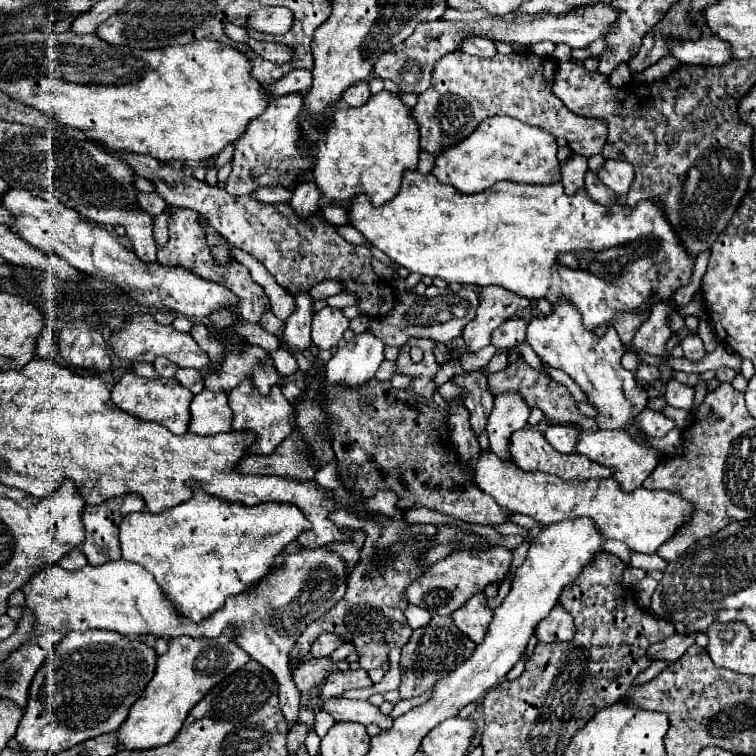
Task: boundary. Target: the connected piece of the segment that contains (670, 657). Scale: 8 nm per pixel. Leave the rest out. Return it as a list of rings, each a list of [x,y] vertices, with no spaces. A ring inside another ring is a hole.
[[[676,633],[670,639],[664,639],[660,643],[654,643],[648,649],[648,655],[650,655],[650,659],[666,659],[666,661],[674,663],[674,661],[678,661],[684,655],[684,651],[694,641],[696,641],[696,635],[686,635],[686,633],[680,635],[680,633]]]

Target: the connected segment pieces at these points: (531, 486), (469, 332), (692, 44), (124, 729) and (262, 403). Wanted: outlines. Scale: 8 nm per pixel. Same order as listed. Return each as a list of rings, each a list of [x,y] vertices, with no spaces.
[[[482,451],[480,459],[474,461],[472,467],[476,485],[510,513],[528,515],[544,527],[564,519],[588,517],[604,539],[618,539],[638,553],[656,553],[656,549],[666,543],[694,511],[688,501],[676,493],[670,495],[670,491],[648,491],[638,487],[636,491],[626,493],[614,479],[564,481],[548,473],[524,473],[518,465],[502,461],[492,451]]]
[[[470,287],[470,289],[478,291],[480,299],[476,317],[466,325],[462,333],[462,339],[466,341],[470,351],[478,351],[490,345],[490,335],[498,325],[502,325],[506,319],[532,305],[530,299],[522,299],[520,295],[514,295],[512,291],[506,291],[502,287]]]
[[[702,35],[698,41],[678,41],[678,43],[672,41],[670,47],[676,59],[680,59],[682,63],[690,63],[690,65],[726,65],[732,59],[730,43],[722,43],[722,39],[714,35]]]
[[[226,629],[216,639],[176,637],[170,641],[168,653],[158,657],[152,681],[142,691],[134,707],[130,707],[126,721],[118,729],[118,751],[146,751],[170,743],[178,735],[190,709],[214,685],[218,685],[224,677],[250,661],[250,655],[246,655],[246,651],[240,651],[240,647],[230,641],[230,633],[234,631]]]
[[[240,383],[238,387],[234,387],[234,391],[228,393],[228,403],[230,403],[230,409],[234,411],[232,429],[252,433],[256,437],[254,445],[248,451],[252,455],[268,455],[294,431],[292,417],[290,417],[294,415],[294,407],[284,397],[280,385],[274,385],[270,395],[258,395],[258,391],[250,387],[250,383]]]

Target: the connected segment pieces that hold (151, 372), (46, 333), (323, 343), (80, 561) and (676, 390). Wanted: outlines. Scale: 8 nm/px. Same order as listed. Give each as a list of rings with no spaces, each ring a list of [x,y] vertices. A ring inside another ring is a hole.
[[[144,362],[134,363],[133,372],[139,376],[143,376],[147,378],[158,378],[159,377],[153,365],[150,363],[144,363]]]
[[[46,327],[46,329],[42,331],[42,335],[38,337],[38,341],[36,341],[36,353],[38,353],[38,357],[42,357],[42,359],[50,359],[50,357],[52,357],[52,351],[54,351],[54,335],[52,335],[52,331]]]
[[[324,307],[322,311],[314,313],[312,319],[312,343],[316,349],[332,349],[340,343],[344,331],[348,329],[350,319],[346,319],[340,311],[332,311]]]
[[[74,549],[74,551],[66,553],[66,555],[58,561],[58,565],[64,567],[66,571],[78,571],[78,569],[82,569],[86,563],[88,563],[88,561],[86,561],[86,557],[82,555],[80,549]]]
[[[670,381],[670,405],[680,409],[690,409],[694,401],[694,389],[678,381]]]

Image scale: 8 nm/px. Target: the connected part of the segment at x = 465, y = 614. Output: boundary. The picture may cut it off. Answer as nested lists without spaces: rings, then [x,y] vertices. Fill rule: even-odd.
[[[484,593],[474,595],[472,599],[466,601],[464,607],[460,607],[458,611],[452,613],[456,627],[468,635],[474,643],[482,643],[490,619],[492,619],[492,609],[488,607],[488,599]]]

